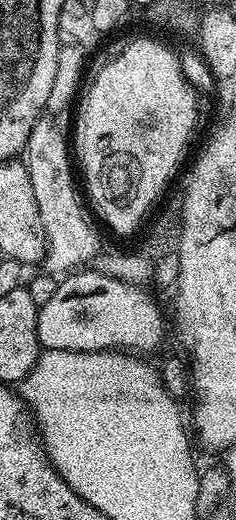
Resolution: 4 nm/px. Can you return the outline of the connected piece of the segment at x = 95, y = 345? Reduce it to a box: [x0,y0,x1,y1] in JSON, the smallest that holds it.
[36,267,164,355]

